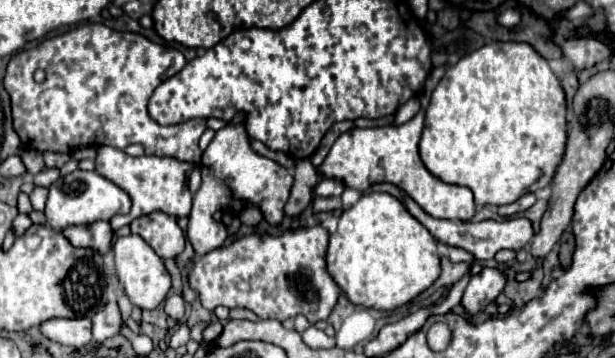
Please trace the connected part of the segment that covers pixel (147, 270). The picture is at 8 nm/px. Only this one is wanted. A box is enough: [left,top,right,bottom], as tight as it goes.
[114,235,170,309]

